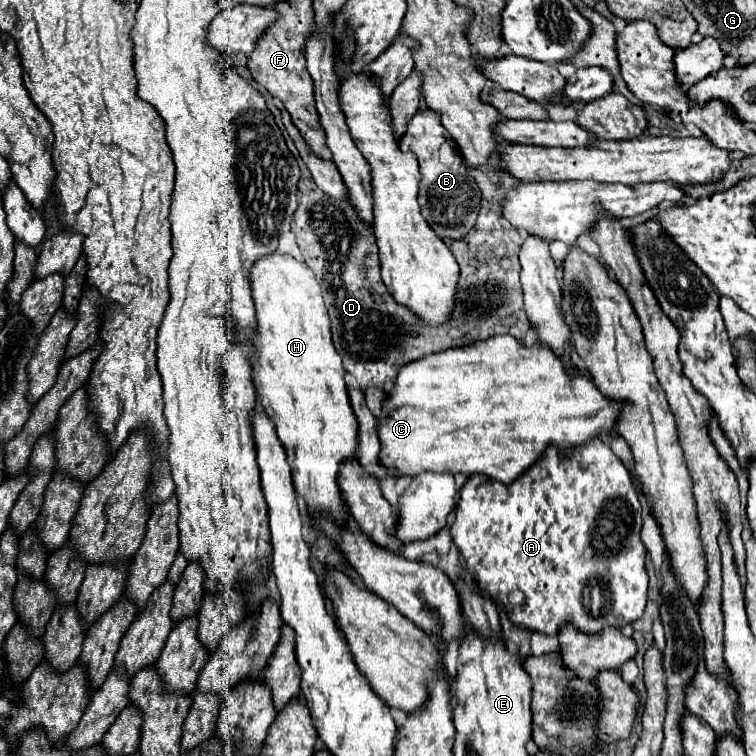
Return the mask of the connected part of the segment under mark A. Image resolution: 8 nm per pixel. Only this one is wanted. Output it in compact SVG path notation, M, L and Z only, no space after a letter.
M598 437L588 441L588 445L580 445L580 449L556 449L556 445L550 445L544 451L544 457L528 469L528 473L520 475L512 485L500 485L498 481L492 481L490 477L484 475L472 475L460 489L460 503L456 507L456 519L450 527L452 539L456 547L460 549L460 555L466 563L466 569L474 575L480 591L488 593L488 597L496 603L502 605L512 619L512 623L522 625L530 631L538 631L544 635L556 635L562 623L572 623L584 633L598 633L604 627L616 627L622 629L628 623L634 623L636 619L642 617L644 607L646 607L646 597L648 597L648 575L644 569L644 559L646 559L646 549L640 539L642 531L642 509L638 501L638 493L632 485L630 473L624 467L624 463L612 453L612 449Z

